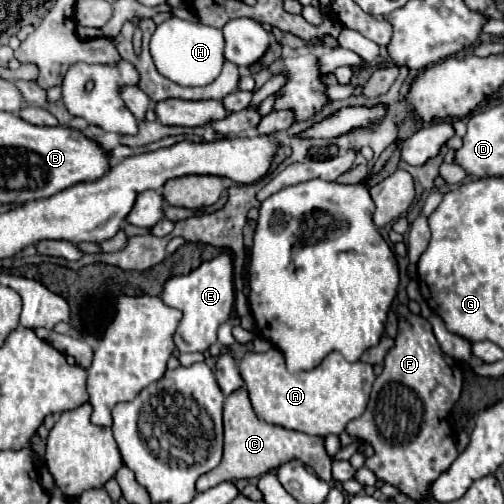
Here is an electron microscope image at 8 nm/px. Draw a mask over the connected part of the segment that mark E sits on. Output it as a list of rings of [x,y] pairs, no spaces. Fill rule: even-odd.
[[[221,252],[213,260],[203,262],[187,276],[173,276],[165,282],[163,302],[183,312],[179,328],[175,332],[175,346],[179,352],[205,352],[217,342],[217,328],[229,320],[235,290],[233,290],[233,262],[229,252]]]

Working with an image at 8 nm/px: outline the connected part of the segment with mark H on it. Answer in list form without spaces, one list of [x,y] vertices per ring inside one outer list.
[[[173,16],[157,26],[157,30],[151,36],[149,48],[151,48],[151,56],[153,56],[153,62],[159,70],[159,74],[179,86],[211,84],[221,74],[221,68],[225,62],[225,56],[223,56],[225,40],[223,40],[221,30],[217,30],[213,26],[205,26],[201,22],[181,20],[177,16]]]

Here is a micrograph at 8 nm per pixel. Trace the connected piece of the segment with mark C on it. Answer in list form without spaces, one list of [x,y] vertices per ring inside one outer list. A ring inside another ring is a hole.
[[[239,388],[237,392],[231,392],[225,398],[223,406],[223,424],[225,424],[225,446],[223,446],[223,460],[217,468],[207,472],[197,480],[197,492],[209,490],[225,480],[239,480],[239,478],[259,478],[267,472],[277,470],[281,464],[291,460],[301,460],[303,464],[311,466],[315,474],[331,482],[331,458],[325,452],[323,438],[321,436],[309,436],[297,430],[287,430],[283,426],[261,422],[249,402],[249,394],[245,388]]]

